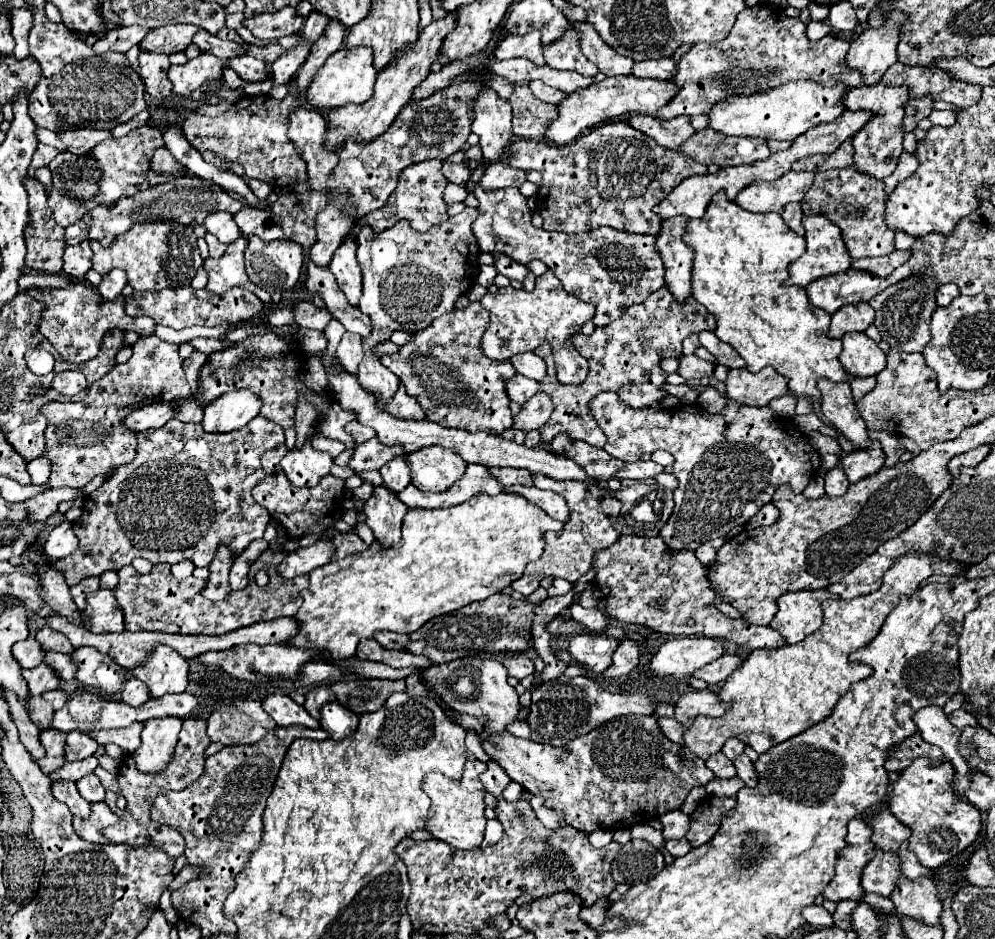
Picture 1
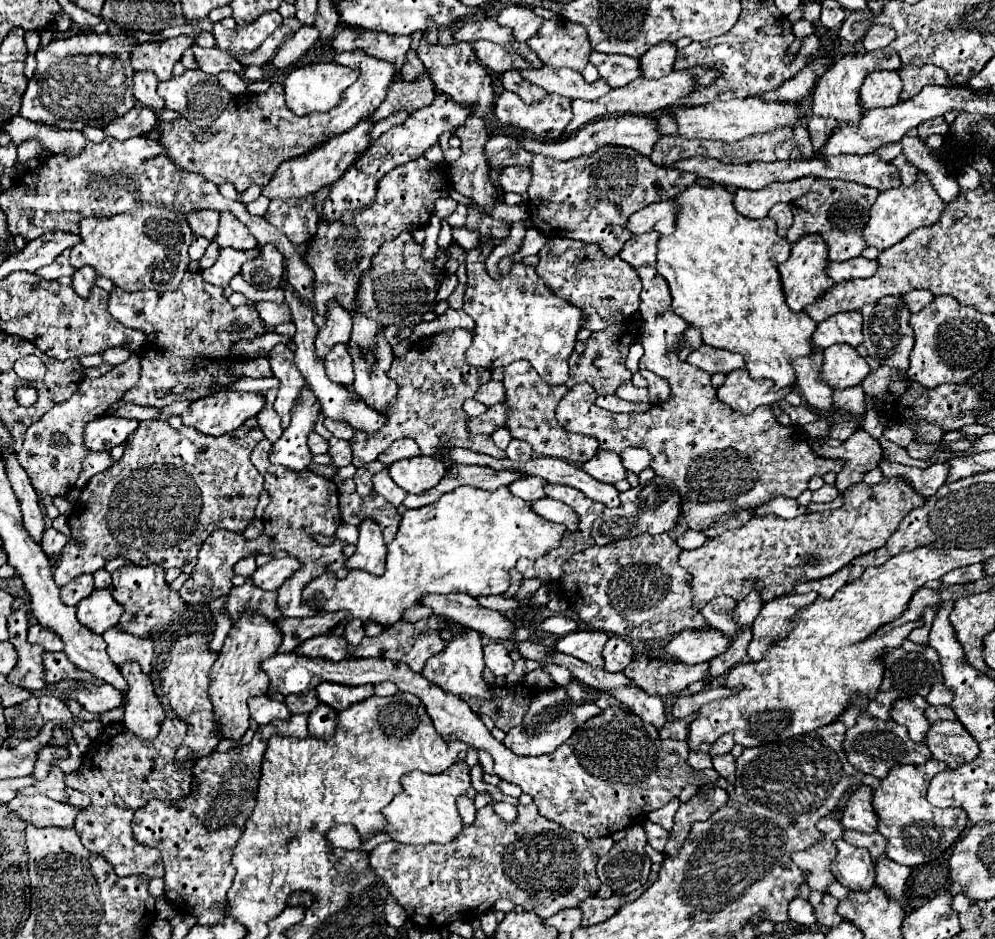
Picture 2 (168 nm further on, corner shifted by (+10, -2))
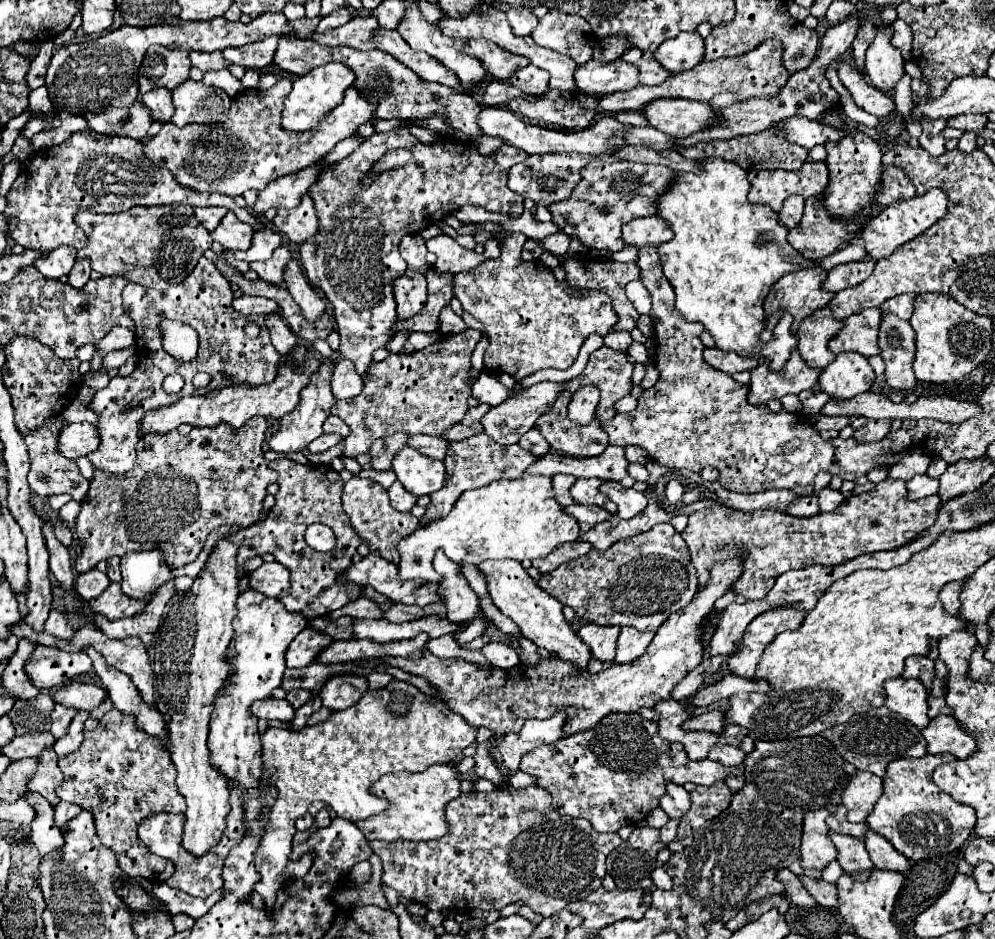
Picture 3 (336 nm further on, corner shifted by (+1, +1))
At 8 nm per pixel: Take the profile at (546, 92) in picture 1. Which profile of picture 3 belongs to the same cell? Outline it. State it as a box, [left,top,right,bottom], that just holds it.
[510,65,550,95]

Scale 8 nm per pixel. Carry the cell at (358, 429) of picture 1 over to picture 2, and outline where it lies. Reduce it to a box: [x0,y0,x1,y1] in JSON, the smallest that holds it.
[325,418,355,440]

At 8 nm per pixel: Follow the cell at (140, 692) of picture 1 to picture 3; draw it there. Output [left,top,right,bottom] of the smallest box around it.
[52,683,106,711]

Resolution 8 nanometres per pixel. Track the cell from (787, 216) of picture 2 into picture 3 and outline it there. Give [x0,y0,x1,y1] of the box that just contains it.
[778,195,804,229]

